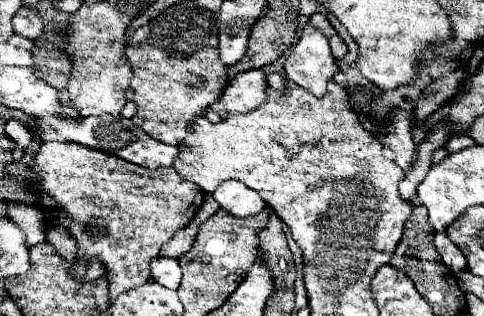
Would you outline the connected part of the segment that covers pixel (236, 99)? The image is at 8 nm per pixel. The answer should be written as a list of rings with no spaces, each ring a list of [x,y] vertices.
[[[247,70],[229,80],[223,94],[211,108],[217,114],[243,114],[259,108],[267,100],[265,70]]]

